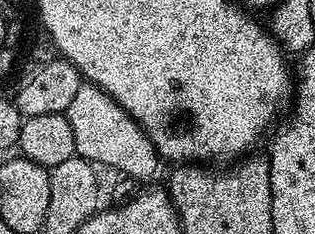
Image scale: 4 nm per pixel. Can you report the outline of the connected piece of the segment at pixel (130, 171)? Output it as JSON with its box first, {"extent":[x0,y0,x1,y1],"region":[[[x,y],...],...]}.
{"extent":[65,84,160,180],"region":[[[83,84],[80,92],[76,92],[72,104],[68,104],[65,116],[68,124],[72,124],[72,140],[77,157],[85,158],[87,162],[99,167],[107,166],[106,170],[110,172],[119,170],[119,175],[130,180],[157,176],[160,165],[158,149],[150,143],[149,136],[138,121],[99,86]]]}

